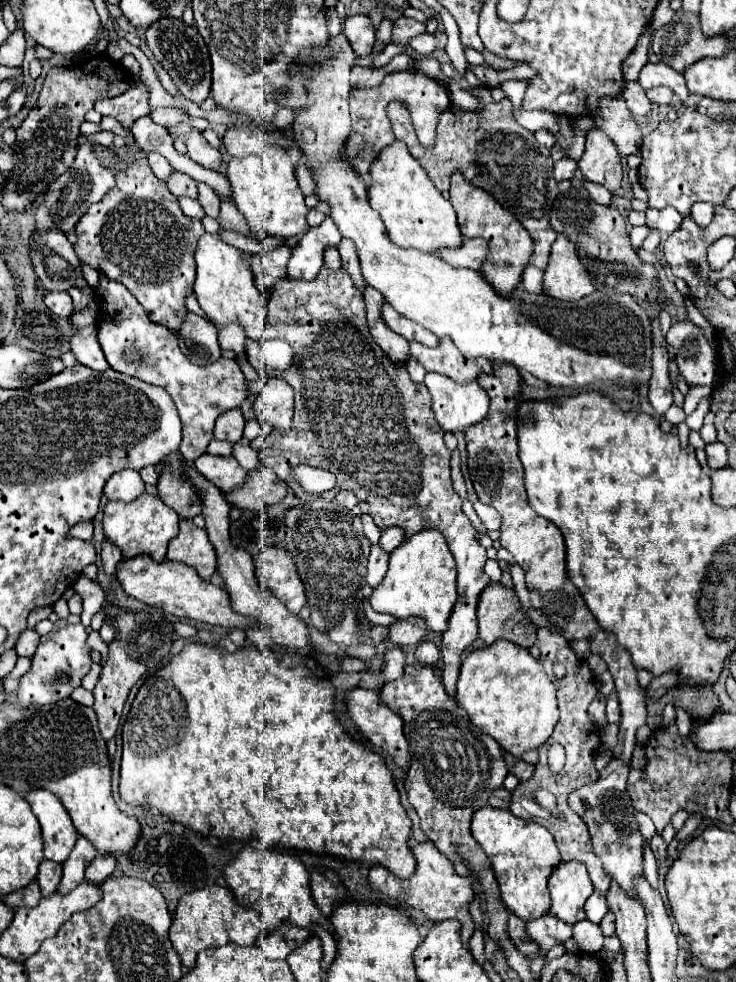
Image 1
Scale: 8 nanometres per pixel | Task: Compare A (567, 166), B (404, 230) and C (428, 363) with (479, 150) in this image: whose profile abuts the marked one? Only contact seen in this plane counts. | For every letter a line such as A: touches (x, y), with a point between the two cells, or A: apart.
A: touches (552, 173)
B: touches (420, 164)
C: apart

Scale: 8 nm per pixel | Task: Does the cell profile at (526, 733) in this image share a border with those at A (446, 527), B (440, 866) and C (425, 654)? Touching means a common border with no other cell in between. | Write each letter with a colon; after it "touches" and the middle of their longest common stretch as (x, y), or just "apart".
A: touches (458, 675)
B: apart
C: apart

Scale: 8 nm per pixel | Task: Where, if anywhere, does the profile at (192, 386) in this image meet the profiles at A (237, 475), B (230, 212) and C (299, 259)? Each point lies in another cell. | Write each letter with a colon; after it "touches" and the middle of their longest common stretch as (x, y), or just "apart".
A: touches (199, 456)
B: apart
C: apart

